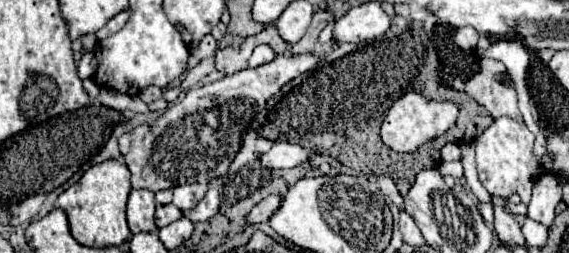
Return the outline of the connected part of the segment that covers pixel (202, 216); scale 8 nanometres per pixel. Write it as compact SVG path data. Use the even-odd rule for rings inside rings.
M209 189L207 195L199 201L199 205L197 205L191 213L187 213L187 217L189 217L191 221L195 221L195 223L197 223L197 221L207 221L207 219L211 219L213 215L217 215L219 203L221 203L221 199L219 199L217 189Z

